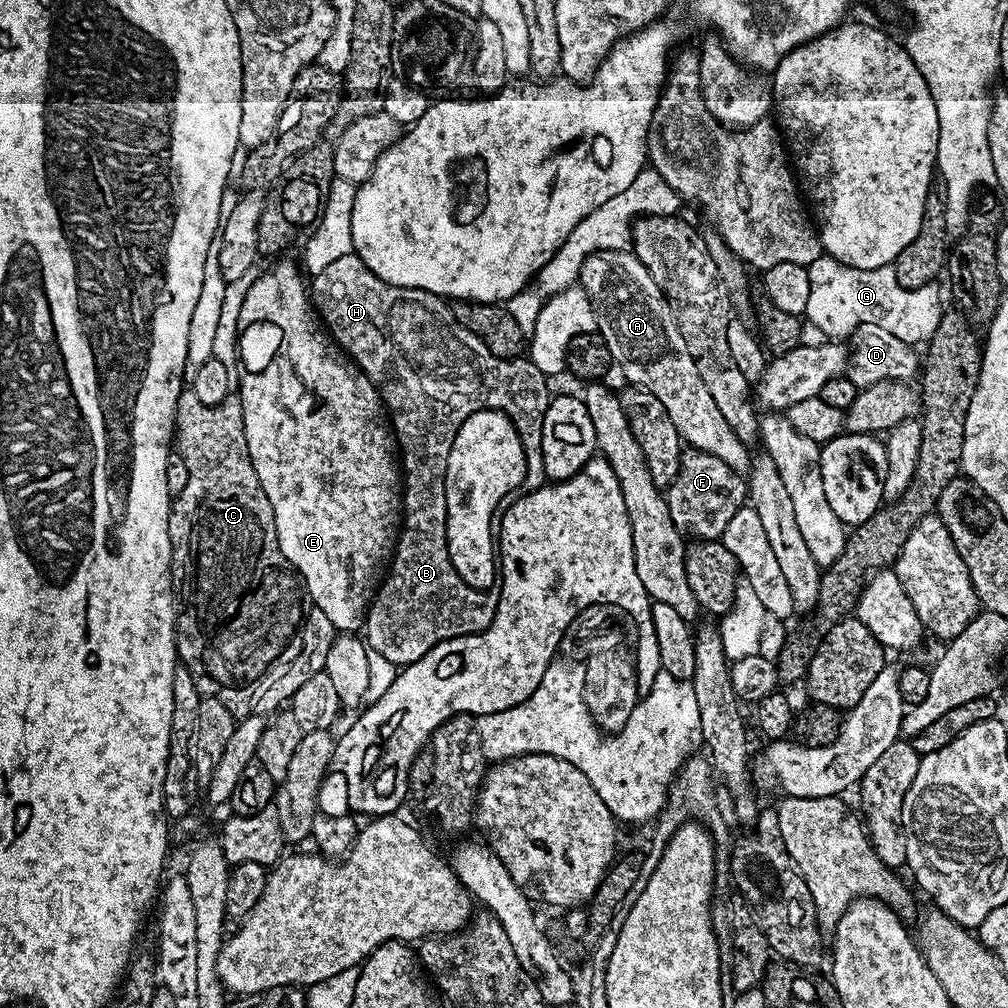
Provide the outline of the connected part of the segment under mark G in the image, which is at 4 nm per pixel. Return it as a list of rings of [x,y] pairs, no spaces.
[[[821,254],[813,264],[807,265],[810,278],[810,302],[807,319],[812,319],[816,328],[825,332],[825,337],[836,338],[836,335],[851,337],[861,324],[877,324],[882,330],[890,330],[894,338],[902,338],[902,342],[913,346],[927,342],[934,330],[938,330],[942,307],[940,308],[940,292],[936,284],[927,284],[921,288],[903,288],[896,277],[895,267],[875,268],[874,270],[858,270],[849,264],[840,264],[832,256]]]

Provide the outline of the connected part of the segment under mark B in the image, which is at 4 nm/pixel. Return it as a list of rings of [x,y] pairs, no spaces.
[[[435,441],[424,442],[422,447],[416,447],[412,450],[403,450],[402,452],[402,488],[403,491],[407,491],[412,488],[412,500],[402,500],[402,527],[400,535],[397,537],[396,550],[393,553],[393,558],[390,562],[390,571],[385,575],[381,586],[377,588],[374,599],[371,601],[370,607],[366,613],[366,644],[371,651],[377,652],[378,655],[388,659],[390,663],[397,666],[407,666],[418,662],[418,658],[422,658],[427,652],[434,646],[438,646],[443,640],[453,640],[455,636],[470,635],[472,633],[484,632],[490,626],[496,607],[499,604],[499,594],[490,594],[490,598],[486,596],[476,596],[476,594],[470,594],[468,588],[468,580],[462,576],[463,572],[460,572],[459,568],[455,567],[452,563],[452,557],[450,556],[450,550],[448,549],[450,544],[450,510],[446,509],[444,504],[446,500],[446,492],[444,486],[446,483],[447,472],[447,458],[450,456],[450,448],[452,443],[435,443]]]

